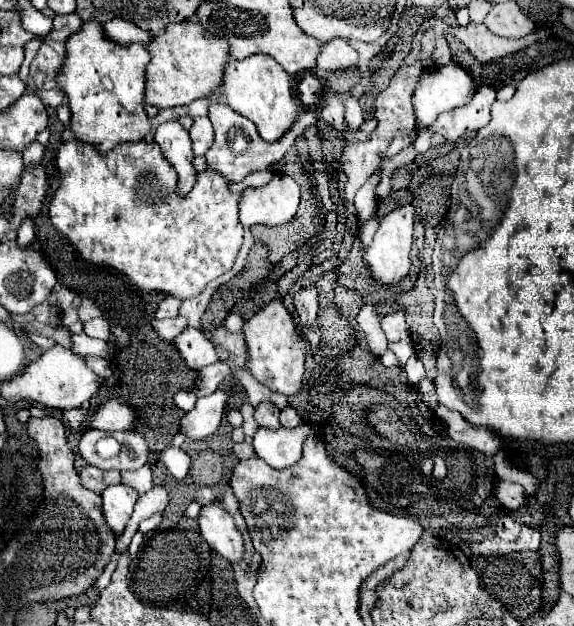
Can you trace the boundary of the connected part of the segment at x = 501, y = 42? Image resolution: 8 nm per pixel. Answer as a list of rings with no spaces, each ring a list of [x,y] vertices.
[[[470,24],[466,28],[456,30],[456,38],[480,60],[480,62],[492,62],[496,58],[508,56],[510,52],[518,52],[526,46],[530,46],[536,38],[526,36],[520,40],[510,40],[492,34],[484,24]]]

